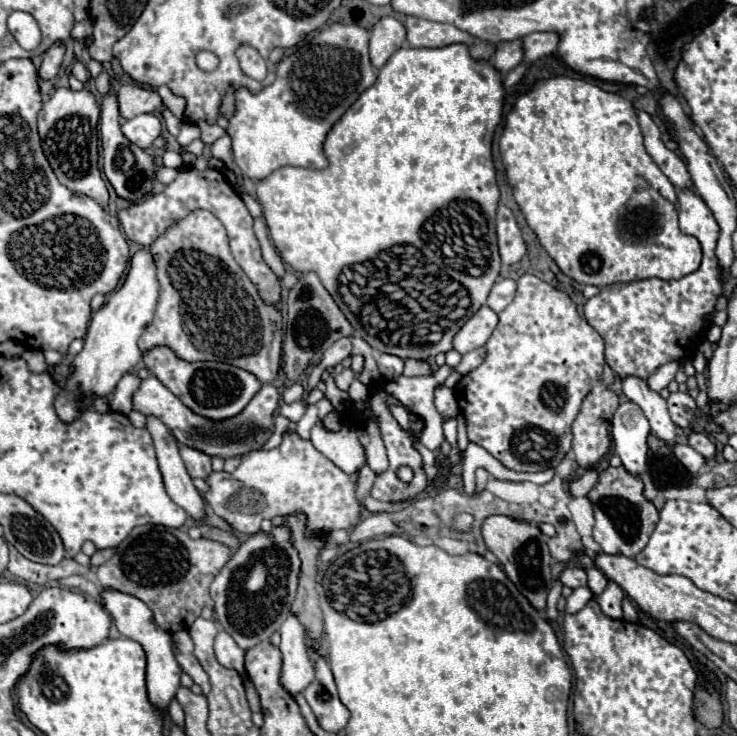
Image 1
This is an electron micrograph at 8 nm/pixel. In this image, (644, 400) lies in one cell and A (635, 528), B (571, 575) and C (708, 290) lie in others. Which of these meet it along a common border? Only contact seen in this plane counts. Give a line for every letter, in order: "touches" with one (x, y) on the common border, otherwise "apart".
A: apart
B: apart
C: touches (635, 376)

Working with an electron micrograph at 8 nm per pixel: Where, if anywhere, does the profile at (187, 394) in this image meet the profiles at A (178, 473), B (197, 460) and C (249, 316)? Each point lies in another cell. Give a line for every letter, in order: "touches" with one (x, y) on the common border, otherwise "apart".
A: apart
B: apart
C: touches (205, 360)

